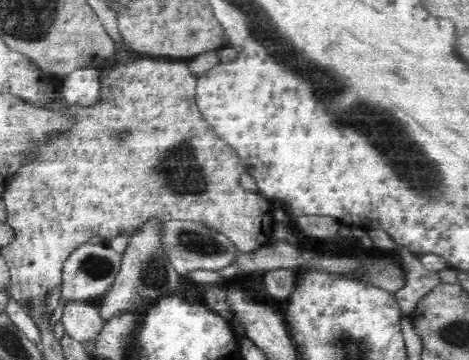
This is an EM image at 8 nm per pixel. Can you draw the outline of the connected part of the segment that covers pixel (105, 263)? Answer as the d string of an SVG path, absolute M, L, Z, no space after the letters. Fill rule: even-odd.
M91 242L83 243L78 249L75 249L64 262L61 275L61 293L57 308L49 317L52 330L56 323L61 321L63 310L68 302L76 300L88 300L98 295L104 295L118 275L121 268L121 259L123 254L114 251L105 242L94 244Z

